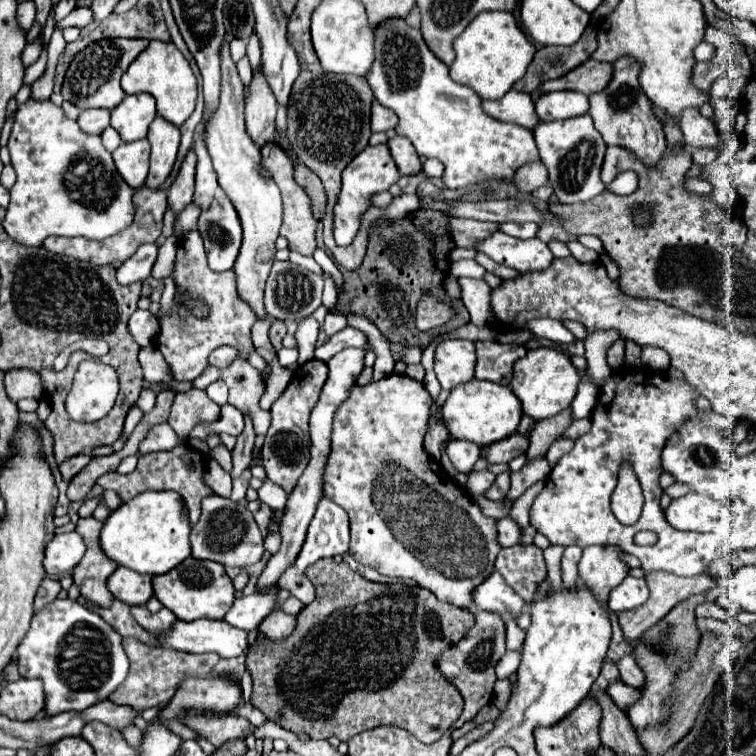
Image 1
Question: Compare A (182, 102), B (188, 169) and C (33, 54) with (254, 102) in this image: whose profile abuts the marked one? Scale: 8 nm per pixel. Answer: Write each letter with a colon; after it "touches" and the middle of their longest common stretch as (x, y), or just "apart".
A: apart
B: apart
C: apart

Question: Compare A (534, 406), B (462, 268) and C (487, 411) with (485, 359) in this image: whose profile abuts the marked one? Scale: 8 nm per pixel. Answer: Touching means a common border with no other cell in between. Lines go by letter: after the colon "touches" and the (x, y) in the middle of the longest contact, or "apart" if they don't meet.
A: touches (513, 366)
B: apart
C: touches (491, 381)

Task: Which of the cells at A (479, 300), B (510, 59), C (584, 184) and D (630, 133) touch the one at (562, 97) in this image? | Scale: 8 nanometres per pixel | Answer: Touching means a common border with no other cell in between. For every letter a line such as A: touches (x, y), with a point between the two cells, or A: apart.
A: apart
B: apart
C: touches (563, 119)
D: touches (589, 104)

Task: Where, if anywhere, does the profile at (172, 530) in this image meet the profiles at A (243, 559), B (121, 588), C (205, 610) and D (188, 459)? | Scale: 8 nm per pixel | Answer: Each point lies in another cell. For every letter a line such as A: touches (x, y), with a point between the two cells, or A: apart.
A: touches (190, 541)
B: touches (135, 570)
C: touches (172, 568)
D: touches (166, 490)

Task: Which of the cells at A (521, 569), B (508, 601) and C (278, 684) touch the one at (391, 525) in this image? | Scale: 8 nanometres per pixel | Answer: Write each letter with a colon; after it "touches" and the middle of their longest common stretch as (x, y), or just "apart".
A: touches (495, 558)
B: touches (477, 586)
C: touches (442, 599)

